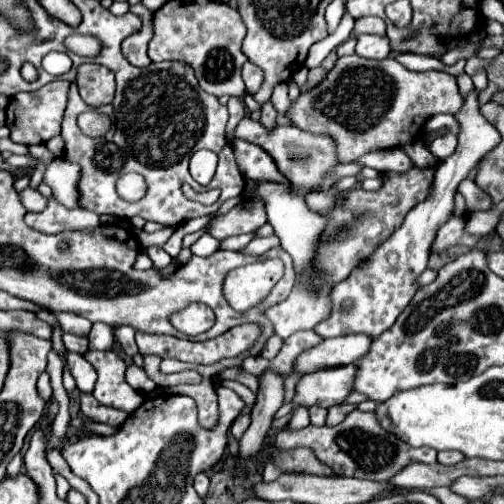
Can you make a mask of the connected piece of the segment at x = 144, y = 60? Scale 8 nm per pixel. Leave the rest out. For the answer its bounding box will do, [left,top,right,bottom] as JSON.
[121,3,153,67]

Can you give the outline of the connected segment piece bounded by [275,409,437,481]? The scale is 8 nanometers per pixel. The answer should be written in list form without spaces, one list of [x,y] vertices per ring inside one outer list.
[[[351,411],[343,423],[329,427],[315,427],[309,425],[301,431],[287,431],[281,429],[275,437],[275,445],[281,449],[291,449],[291,447],[311,447],[315,455],[329,465],[335,473],[345,475],[345,477],[359,477],[359,479],[371,479],[371,481],[387,481],[391,475],[401,471],[407,463],[411,461],[421,461],[421,463],[437,463],[437,451],[431,447],[411,447],[397,439],[395,435],[387,433],[375,419],[373,413],[363,413],[363,411]]]

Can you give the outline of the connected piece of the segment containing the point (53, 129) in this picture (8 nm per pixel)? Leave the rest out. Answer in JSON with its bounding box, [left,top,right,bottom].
[7,81,69,145]

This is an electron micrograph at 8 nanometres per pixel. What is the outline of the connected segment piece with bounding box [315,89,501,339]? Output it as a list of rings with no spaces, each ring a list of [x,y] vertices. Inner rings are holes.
[[[475,89],[463,99],[463,107],[453,113],[457,119],[461,131],[457,135],[457,149],[451,157],[441,161],[441,165],[435,171],[433,179],[433,191],[431,197],[417,207],[413,207],[403,225],[371,253],[361,265],[353,269],[353,273],[337,283],[331,289],[331,315],[315,327],[315,333],[321,335],[323,339],[327,337],[341,337],[341,335],[351,335],[351,333],[365,333],[371,335],[373,339],[379,337],[385,329],[389,329],[399,313],[409,305],[413,299],[415,291],[419,289],[419,275],[425,271],[431,247],[435,241],[435,231],[453,215],[455,209],[455,193],[457,185],[467,177],[467,173],[479,163],[479,159],[489,153],[497,143],[499,143],[499,131],[483,119],[483,115],[477,111],[477,93]]]

